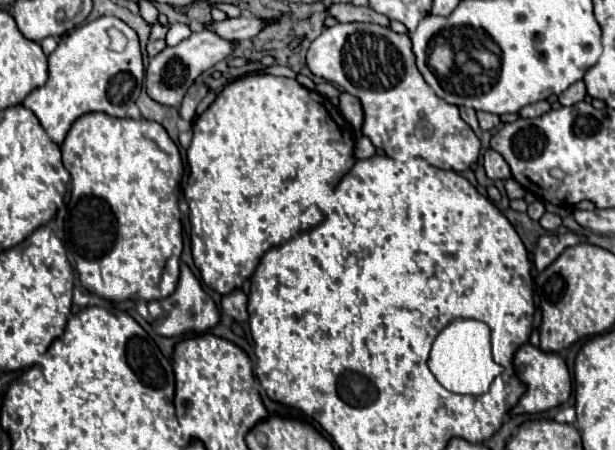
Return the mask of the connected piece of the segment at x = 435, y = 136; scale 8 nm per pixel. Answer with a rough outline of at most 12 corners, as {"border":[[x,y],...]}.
{"border":[[326,28],[314,76],[360,98],[392,160],[464,172],[480,140],[416,68],[408,34]]}

